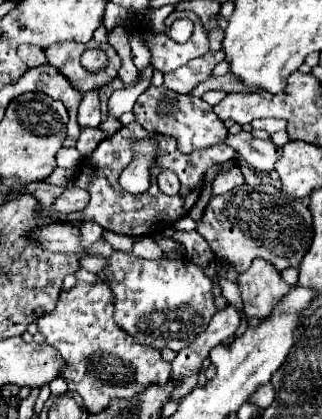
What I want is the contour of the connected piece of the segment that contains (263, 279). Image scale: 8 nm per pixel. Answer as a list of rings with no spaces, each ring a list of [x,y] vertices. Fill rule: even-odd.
[[[254,259],[250,269],[238,275],[236,285],[242,293],[244,313],[258,319],[266,317],[278,299],[290,291],[276,267],[264,259]]]

